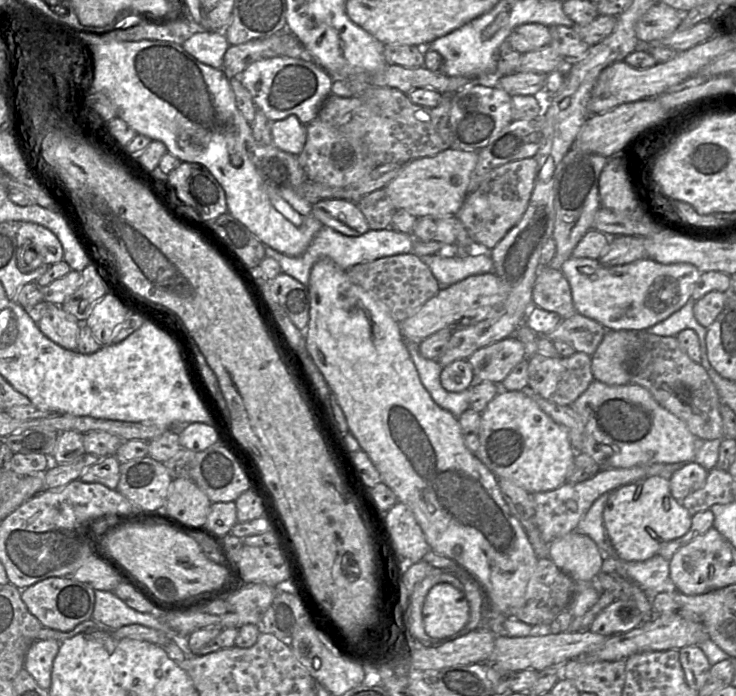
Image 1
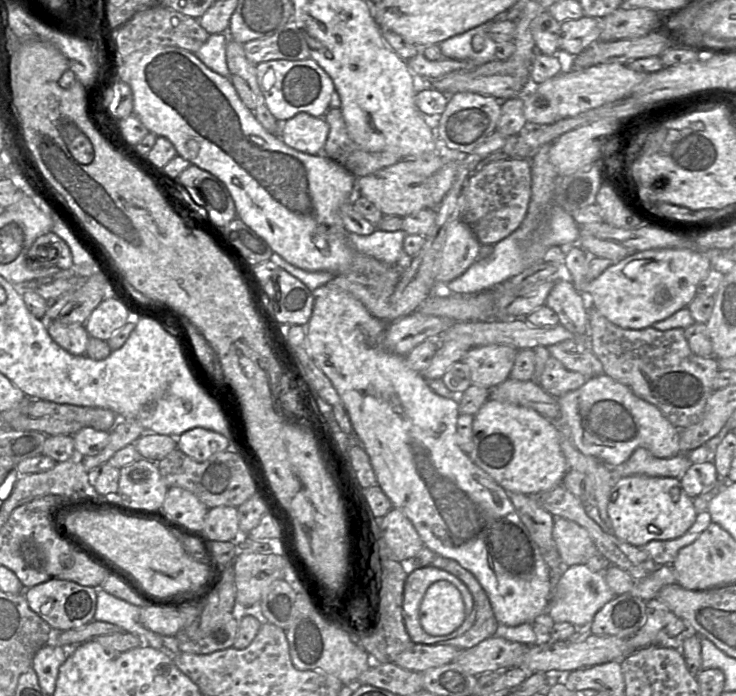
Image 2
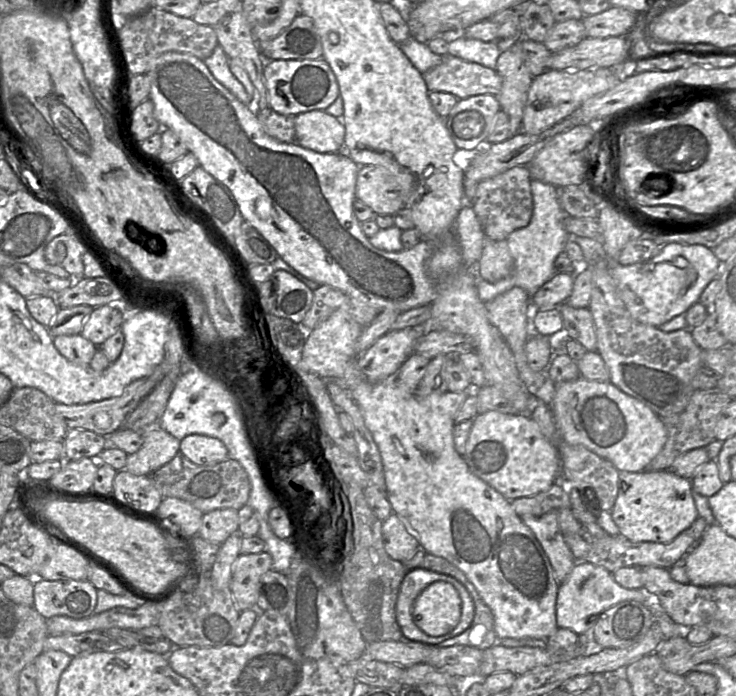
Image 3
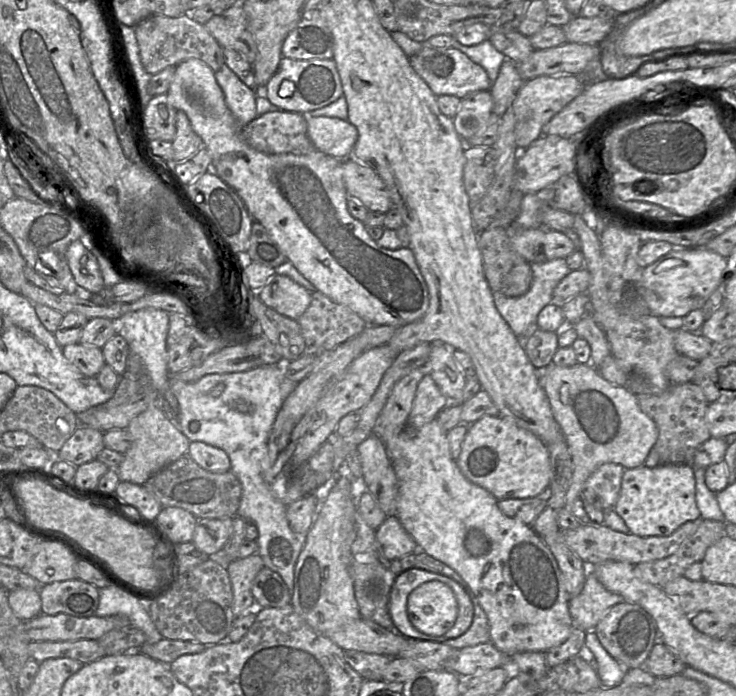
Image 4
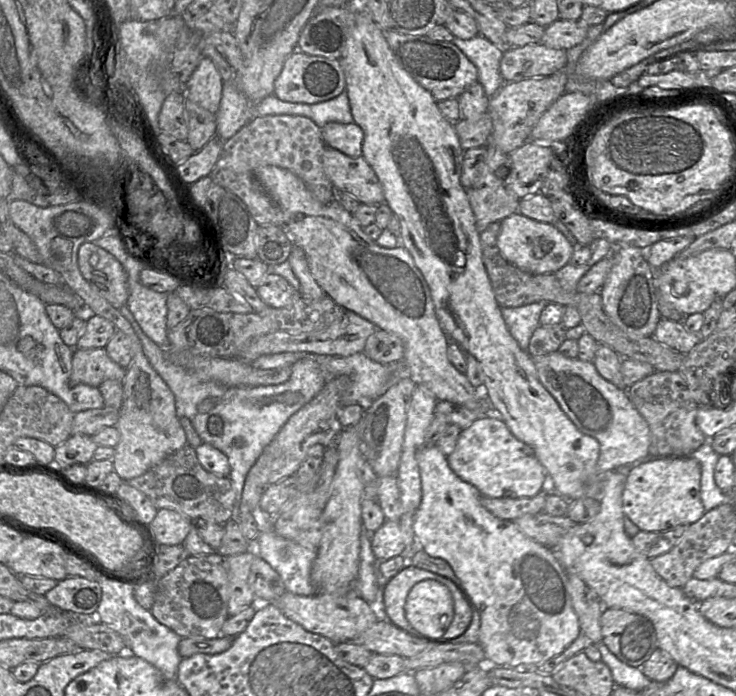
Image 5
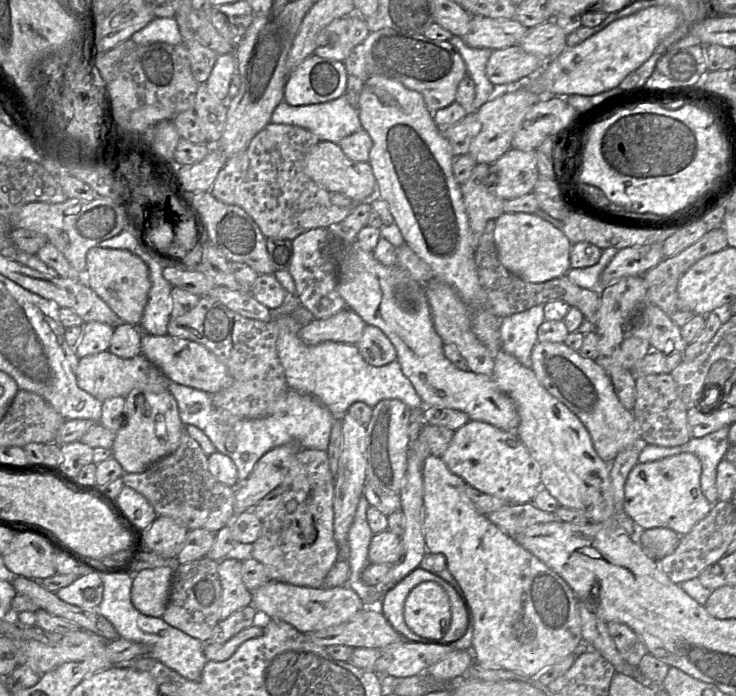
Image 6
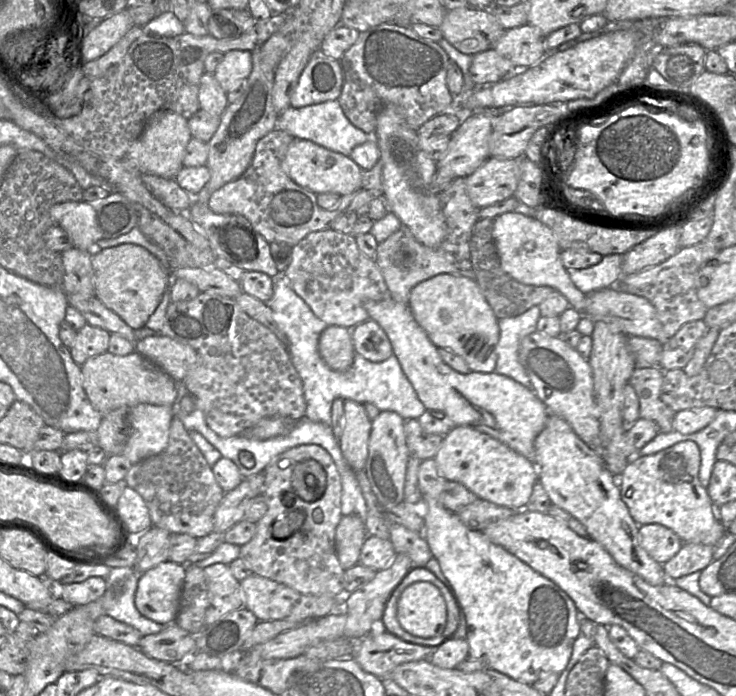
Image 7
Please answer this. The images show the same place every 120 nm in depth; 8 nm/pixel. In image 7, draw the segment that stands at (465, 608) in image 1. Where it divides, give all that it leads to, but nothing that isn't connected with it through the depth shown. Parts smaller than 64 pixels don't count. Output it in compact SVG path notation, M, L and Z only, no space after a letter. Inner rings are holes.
M431 582L410 584L398 600L397 620L413 636L434 638L442 635L446 618L446 602L438 587Z

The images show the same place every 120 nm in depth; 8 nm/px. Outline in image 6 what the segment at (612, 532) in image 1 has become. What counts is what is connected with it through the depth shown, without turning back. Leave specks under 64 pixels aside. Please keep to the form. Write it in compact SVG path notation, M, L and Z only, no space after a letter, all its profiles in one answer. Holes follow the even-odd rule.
M680 453L660 460L638 462L629 472L624 486L624 511L639 530L669 528L679 536L688 534L705 518L712 504L703 495L700 485L702 465L693 453Z

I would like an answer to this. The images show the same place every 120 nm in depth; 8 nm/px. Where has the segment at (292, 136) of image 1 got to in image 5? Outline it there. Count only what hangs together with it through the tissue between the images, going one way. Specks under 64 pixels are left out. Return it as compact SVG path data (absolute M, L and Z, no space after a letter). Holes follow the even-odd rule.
M330 122L321 128L321 134L327 147L353 158L362 155L364 132L356 123Z

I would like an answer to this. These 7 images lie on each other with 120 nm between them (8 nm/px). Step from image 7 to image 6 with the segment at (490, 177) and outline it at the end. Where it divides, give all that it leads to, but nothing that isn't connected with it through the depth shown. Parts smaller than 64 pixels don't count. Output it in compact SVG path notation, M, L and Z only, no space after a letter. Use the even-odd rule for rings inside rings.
M511 148L504 155L491 164L490 172L497 175L497 183L494 187L494 193L505 200L518 198L533 192L539 179L537 167L537 157L535 151L522 151Z

